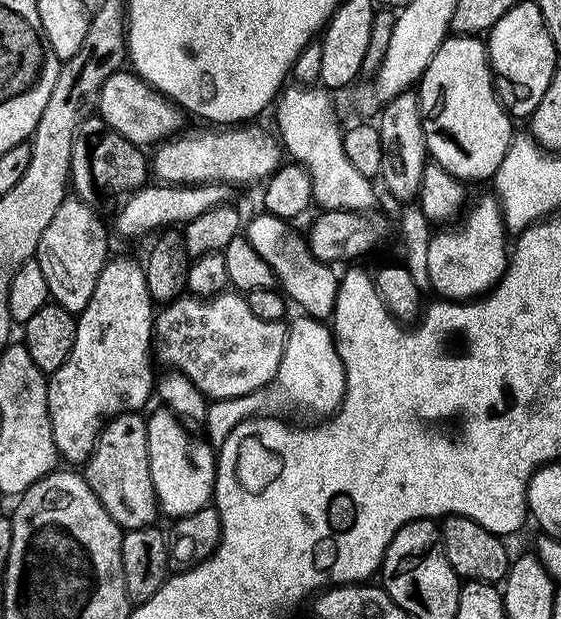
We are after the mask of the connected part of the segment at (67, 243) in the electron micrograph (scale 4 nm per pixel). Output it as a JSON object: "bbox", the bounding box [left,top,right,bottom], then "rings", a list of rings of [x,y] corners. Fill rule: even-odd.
{"bbox":[35,196,108,314],"rings":[[[67,196],[38,241],[35,260],[41,264],[50,299],[71,314],[83,311],[96,288],[97,276],[108,261],[107,232],[86,201]]]}

